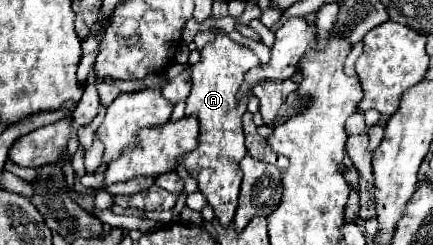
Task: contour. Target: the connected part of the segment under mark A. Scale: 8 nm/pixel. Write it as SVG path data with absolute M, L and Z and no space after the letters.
M218 30L214 42L200 50L200 62L190 66L192 72L192 92L186 100L186 116L196 116L200 122L200 142L198 148L186 154L180 164L198 180L200 192L206 196L208 204L214 208L216 218L222 226L228 226L234 218L238 206L238 190L242 180L242 170L238 162L246 156L242 117L247 111L250 94L238 98L240 86L248 70L258 66L258 56L244 44L236 44L224 30Z

